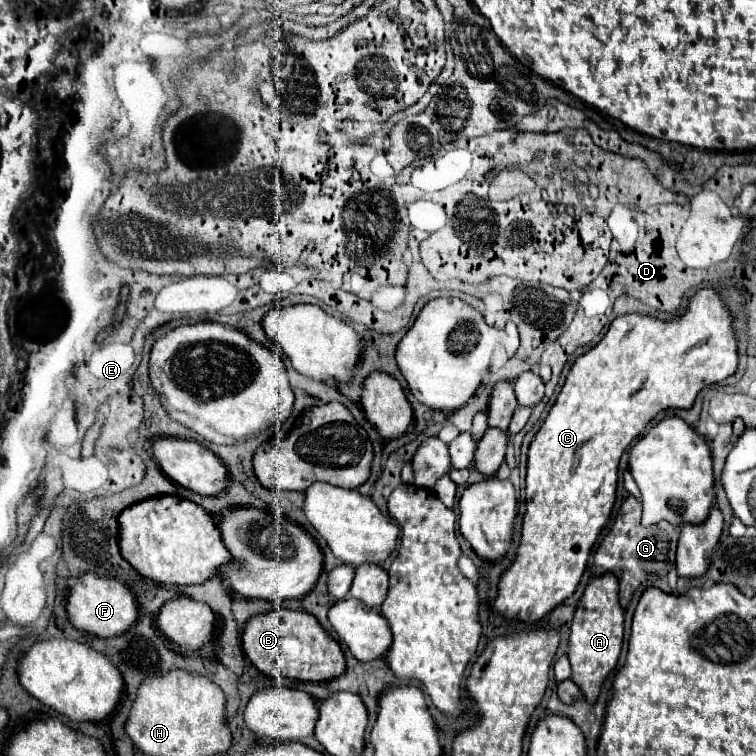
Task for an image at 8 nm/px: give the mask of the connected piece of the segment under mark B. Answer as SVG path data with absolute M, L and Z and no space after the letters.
M275 609L247 619L241 633L241 647L251 663L265 675L283 675L297 681L331 681L345 671L345 657L319 621L305 611Z

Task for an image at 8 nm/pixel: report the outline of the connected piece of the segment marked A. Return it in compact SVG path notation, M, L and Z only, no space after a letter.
M613 573L597 575L589 581L571 623L569 633L569 661L573 667L571 679L581 687L589 703L599 695L599 687L605 677L615 669L623 647L623 609L617 599L619 581Z

